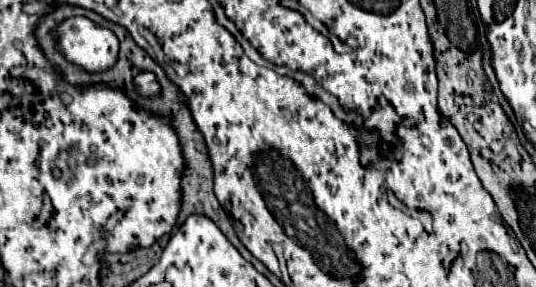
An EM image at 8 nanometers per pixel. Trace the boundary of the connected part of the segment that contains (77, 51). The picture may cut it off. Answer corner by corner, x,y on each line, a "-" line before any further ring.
69,17
65,21
61,21
55,31
55,49
73,65
81,67
83,71
89,73
101,73
111,69
117,59
119,59
119,39
115,37
115,33
111,29
105,29
97,23
93,23
87,17

